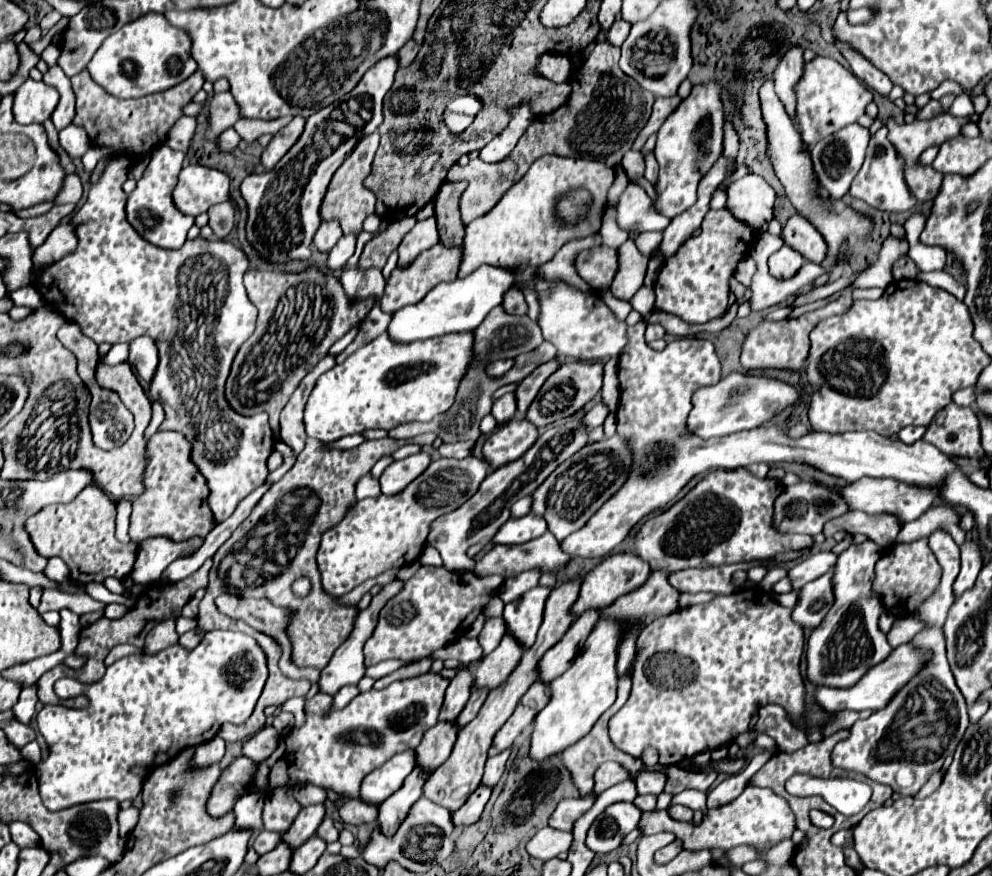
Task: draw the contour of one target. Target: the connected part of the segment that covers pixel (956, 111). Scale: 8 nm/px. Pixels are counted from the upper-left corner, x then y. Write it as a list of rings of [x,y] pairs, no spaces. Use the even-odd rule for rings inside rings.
[[[967,93],[959,95],[959,99],[955,99],[955,103],[951,105],[949,113],[955,115],[955,117],[969,117],[969,115],[973,115],[975,109],[973,109],[973,101],[971,101],[971,97],[969,97]]]

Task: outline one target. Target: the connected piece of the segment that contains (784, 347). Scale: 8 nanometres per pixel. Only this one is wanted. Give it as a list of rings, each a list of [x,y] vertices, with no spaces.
[[[839,297],[829,305],[805,313],[801,317],[789,317],[783,321],[763,321],[755,329],[751,329],[743,341],[741,349],[741,365],[743,369],[763,369],[763,367],[781,367],[781,369],[795,369],[799,371],[809,353],[809,331],[825,317],[843,313],[851,307],[851,297]]]

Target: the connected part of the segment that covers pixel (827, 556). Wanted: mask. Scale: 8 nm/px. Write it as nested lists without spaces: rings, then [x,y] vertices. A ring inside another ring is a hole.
[[[819,551],[815,555],[809,555],[805,561],[795,565],[793,569],[789,569],[789,577],[791,577],[793,589],[799,591],[811,579],[817,579],[823,573],[831,571],[835,567],[835,563],[837,563],[837,555],[831,553],[831,551]]]

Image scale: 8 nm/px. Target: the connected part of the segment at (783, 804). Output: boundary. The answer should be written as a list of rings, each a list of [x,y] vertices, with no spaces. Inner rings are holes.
[[[749,785],[735,801],[731,801],[719,809],[707,811],[701,825],[673,821],[669,817],[667,809],[663,809],[663,811],[643,813],[639,827],[641,827],[643,835],[669,831],[677,839],[683,841],[685,849],[711,849],[711,847],[729,849],[729,847],[737,847],[737,845],[753,845],[759,849],[767,849],[767,847],[775,845],[777,841],[791,837],[791,833],[795,831],[795,815],[791,811],[789,803],[783,797],[775,795],[771,789]]]

